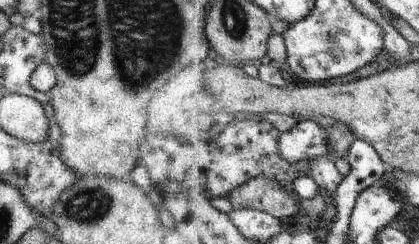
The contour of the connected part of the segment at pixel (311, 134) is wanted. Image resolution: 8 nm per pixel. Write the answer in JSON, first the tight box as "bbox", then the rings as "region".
{"bbox":[278,121,332,164],"region":[[[300,121],[296,128],[281,133],[278,145],[280,156],[290,164],[310,161],[316,157],[332,159],[330,136],[320,122]]]}

